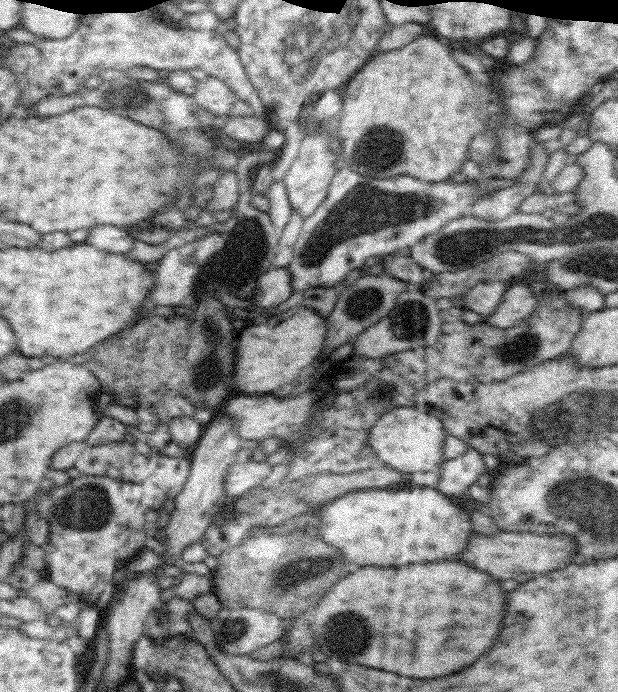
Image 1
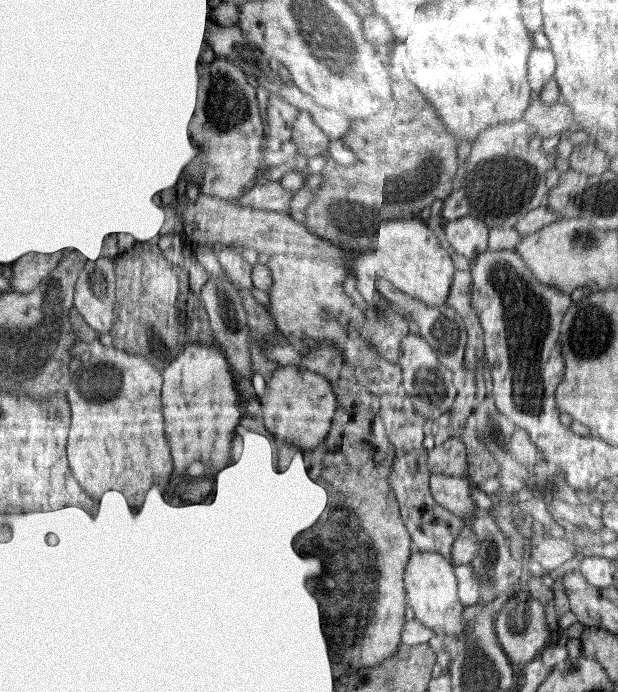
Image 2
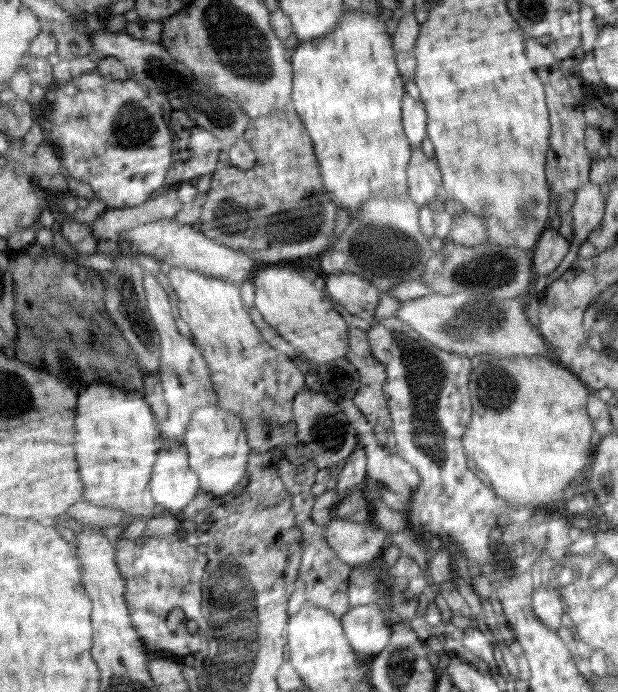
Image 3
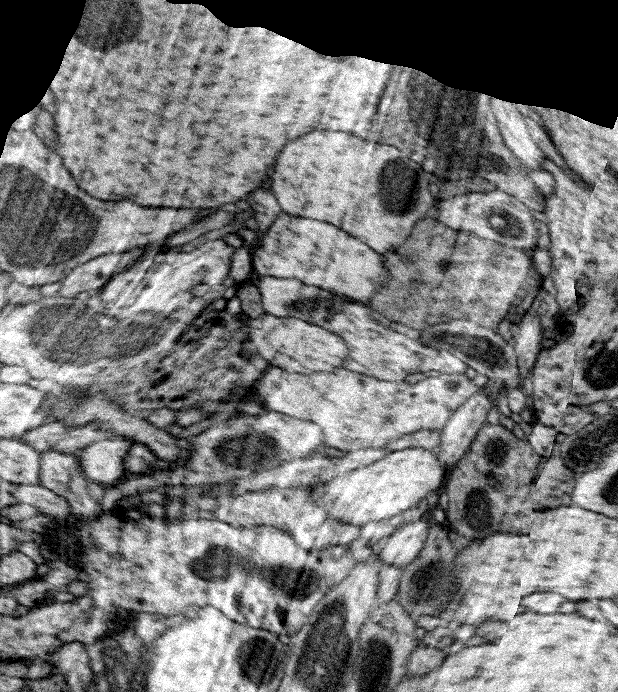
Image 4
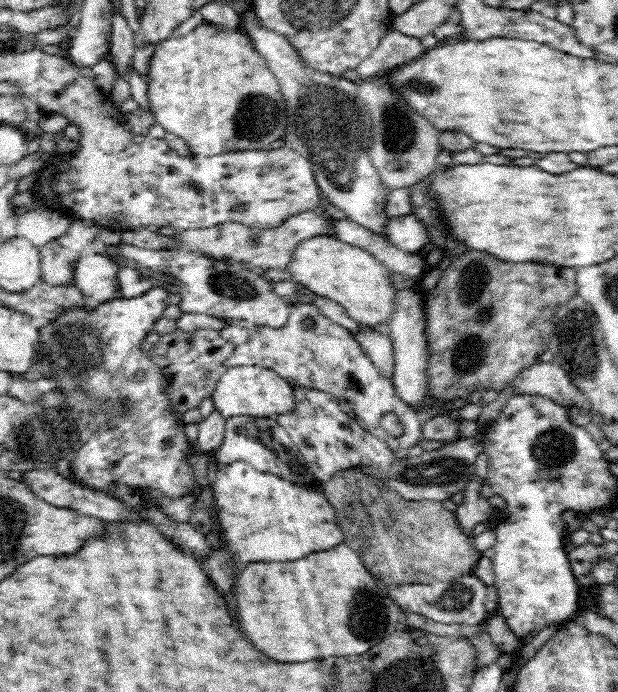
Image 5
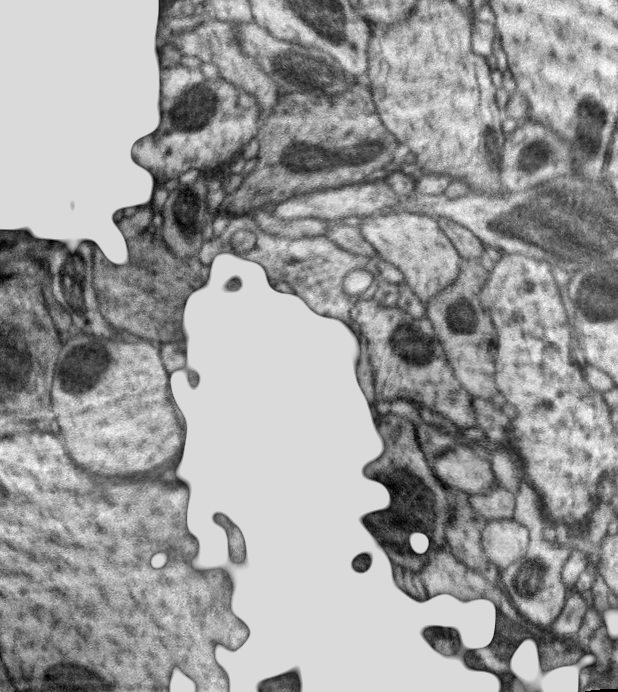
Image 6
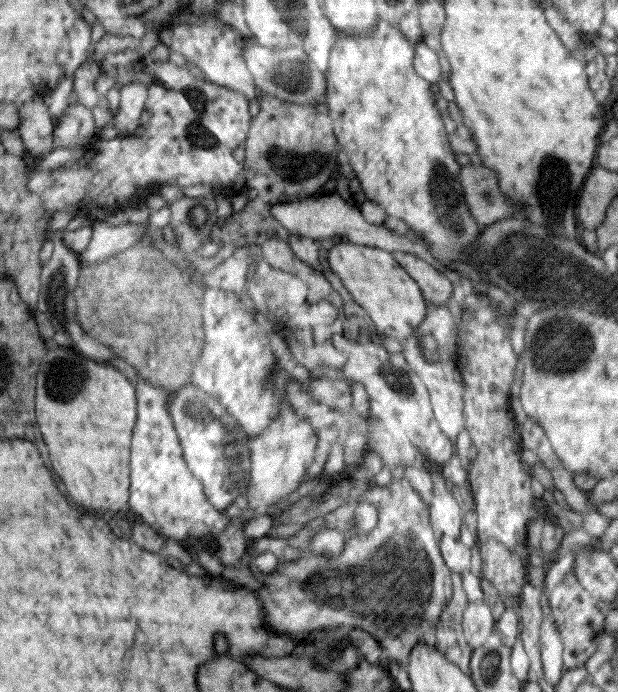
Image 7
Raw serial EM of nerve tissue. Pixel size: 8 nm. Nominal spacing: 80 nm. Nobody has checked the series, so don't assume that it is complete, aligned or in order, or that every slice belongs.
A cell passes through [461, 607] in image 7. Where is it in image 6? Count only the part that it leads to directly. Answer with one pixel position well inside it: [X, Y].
[464, 543]

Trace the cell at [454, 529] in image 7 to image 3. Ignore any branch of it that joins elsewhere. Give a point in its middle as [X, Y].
[355, 543]

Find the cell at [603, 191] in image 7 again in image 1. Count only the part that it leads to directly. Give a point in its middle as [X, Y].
[252, 128]

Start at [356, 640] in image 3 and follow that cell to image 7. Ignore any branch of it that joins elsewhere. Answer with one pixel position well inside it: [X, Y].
[477, 622]

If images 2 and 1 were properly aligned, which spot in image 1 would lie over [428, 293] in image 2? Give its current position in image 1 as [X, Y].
[320, 326]

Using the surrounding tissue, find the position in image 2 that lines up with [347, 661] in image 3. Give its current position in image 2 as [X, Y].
[469, 616]

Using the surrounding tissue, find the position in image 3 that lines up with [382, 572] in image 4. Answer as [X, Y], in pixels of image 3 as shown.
[385, 298]

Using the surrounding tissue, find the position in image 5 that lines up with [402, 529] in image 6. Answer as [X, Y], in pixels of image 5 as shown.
[62, 360]

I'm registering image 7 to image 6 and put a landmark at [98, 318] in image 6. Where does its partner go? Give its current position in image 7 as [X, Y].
[81, 333]

